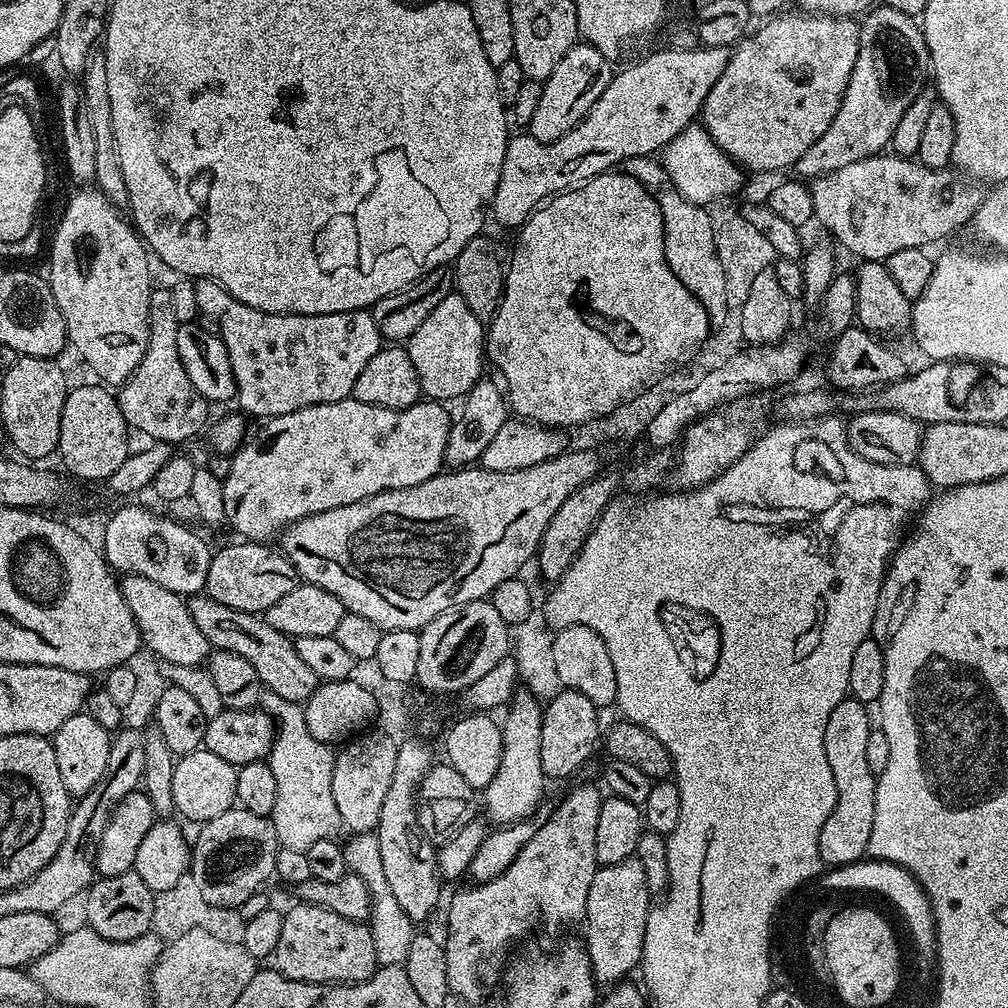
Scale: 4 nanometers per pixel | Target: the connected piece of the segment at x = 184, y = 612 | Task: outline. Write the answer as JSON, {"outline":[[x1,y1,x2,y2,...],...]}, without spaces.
{"outline":[[128,574,123,579,119,581,120,592,126,598,126,606,130,606,130,614,134,614,134,622,140,627,140,639,146,648,157,652,168,664,203,665,210,655,210,645,202,638,202,630,198,630,194,618,190,618,187,599,150,578]]}

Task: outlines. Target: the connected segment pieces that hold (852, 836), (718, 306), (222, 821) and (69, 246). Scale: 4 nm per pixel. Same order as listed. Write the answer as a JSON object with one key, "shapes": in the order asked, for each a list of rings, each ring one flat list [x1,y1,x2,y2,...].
{"shapes":[[[845,698,830,710,830,718,826,722,826,762,830,762,830,774,834,774,836,801,830,818,826,818,826,826,822,826,820,835,820,858,825,865,849,866,856,861,865,859,870,830,874,830,874,794,876,793,876,778,870,770,866,759,866,741,874,730,874,724,868,721,869,709,861,700]],[[682,204,682,214,674,216,674,224,664,222,664,257,671,272,696,298,707,312,709,327,720,330,730,315,732,299,727,288,726,274,715,250,715,221,713,215,703,205]],[[234,806,226,810,226,814,218,814,218,818,206,822,199,832,200,837,191,845,190,874,197,882,199,894,209,906,239,908,248,898,259,893,268,879,273,879,280,842,276,839,276,831,269,817,250,814,250,810]],[[84,186,68,200,68,205,64,208,64,217,60,220,60,225,56,228,56,233,50,236,50,248,52,244,52,269,46,272,47,279,52,286,54,302,58,302,58,310,64,319,64,325,68,331,68,343,78,348,86,362,90,364,100,382,105,385,122,386,132,377,138,362,142,362,142,354,148,349,148,303,152,301,154,285,152,285,152,276,148,273,148,260,150,261,150,252,146,247,141,235,127,219,122,217,121,209,115,208,112,203,101,194,99,188,95,186]]]}

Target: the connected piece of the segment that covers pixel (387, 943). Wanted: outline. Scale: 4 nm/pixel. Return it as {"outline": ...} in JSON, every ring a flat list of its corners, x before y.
{"outline":[[375,831,357,832,347,837,348,844,343,845,344,857,348,863,348,872,362,878,372,895,372,910,370,913,370,927,374,938,374,954,377,965,403,965,410,942,414,935,414,922,398,906,398,898,390,894,390,882,386,882,386,870,382,870,382,846,378,846]]}

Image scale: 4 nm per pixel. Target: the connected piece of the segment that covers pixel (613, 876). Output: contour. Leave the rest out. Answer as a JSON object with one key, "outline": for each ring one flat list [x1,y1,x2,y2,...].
{"outline":[[633,858,597,867,594,882,590,882,590,894,586,898,584,911,586,919,582,924,583,943,586,945,597,985,619,985,623,976,637,971,646,934,646,918,650,911,648,899,650,893,646,870,642,870,640,860]]}

